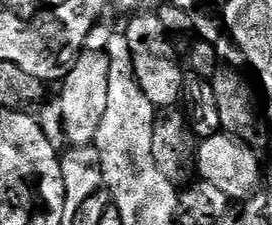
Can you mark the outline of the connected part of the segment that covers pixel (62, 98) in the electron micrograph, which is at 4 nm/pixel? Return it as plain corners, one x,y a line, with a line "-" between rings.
107,21
98,22
87,35
75,65
60,84
61,91
57,104
63,111
65,137
70,146
94,144
98,127
105,116
110,61
108,48
113,36
115,36
115,29
112,29

